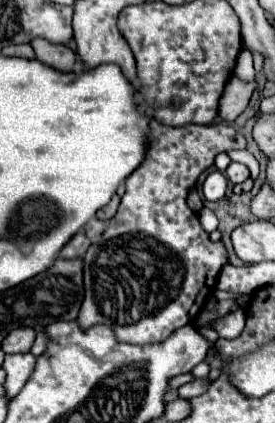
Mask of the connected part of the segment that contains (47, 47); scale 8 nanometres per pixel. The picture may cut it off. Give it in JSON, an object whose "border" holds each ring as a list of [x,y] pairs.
{"border":[[[32,39],[30,45],[34,47],[36,59],[58,69],[58,71],[72,71],[76,63],[76,55],[66,45],[54,45],[46,39]]]}

